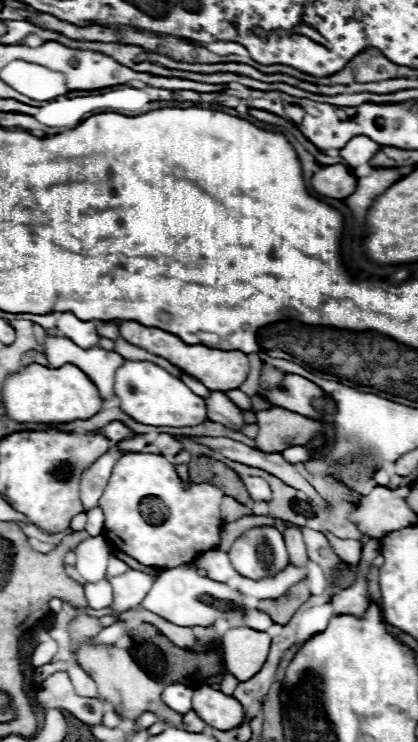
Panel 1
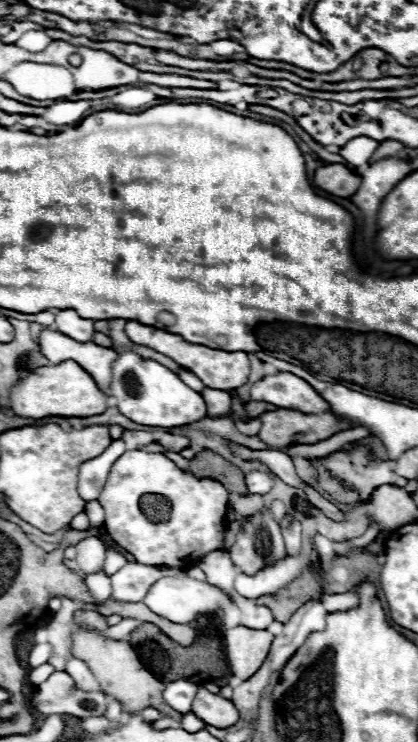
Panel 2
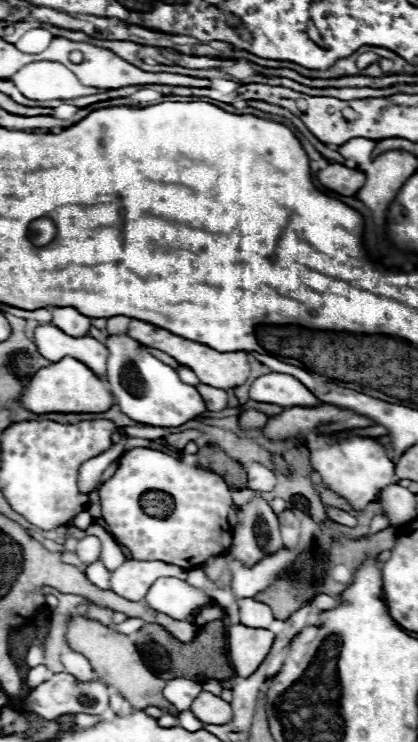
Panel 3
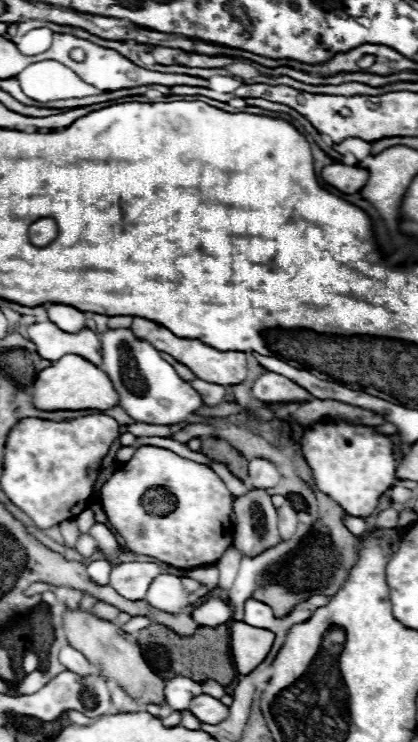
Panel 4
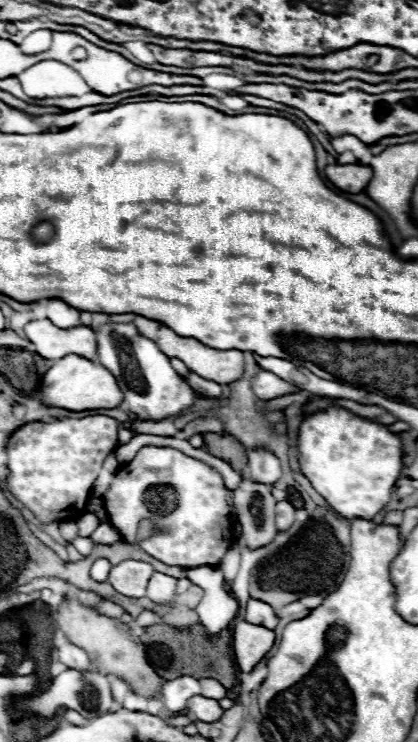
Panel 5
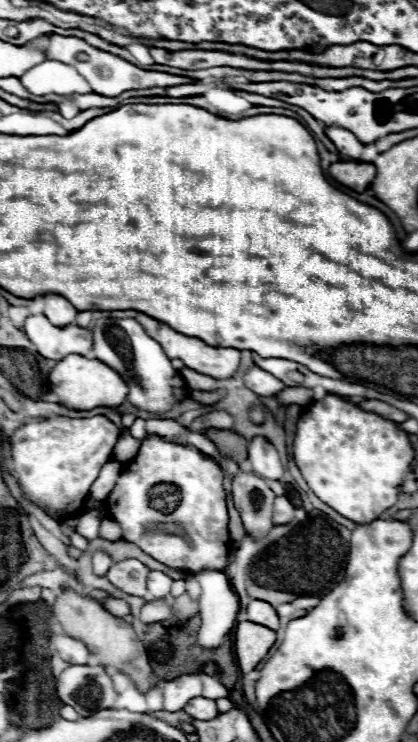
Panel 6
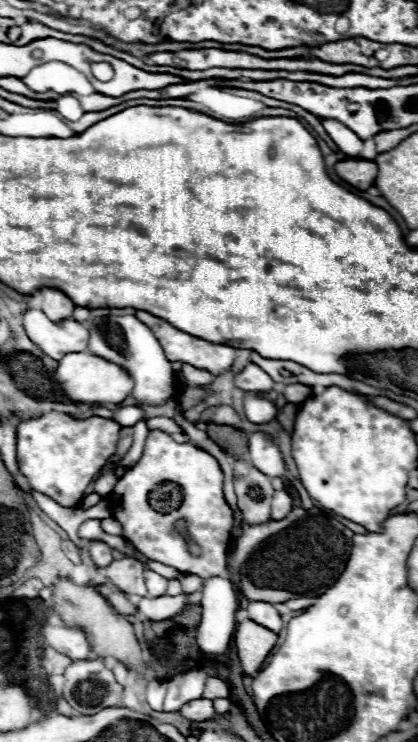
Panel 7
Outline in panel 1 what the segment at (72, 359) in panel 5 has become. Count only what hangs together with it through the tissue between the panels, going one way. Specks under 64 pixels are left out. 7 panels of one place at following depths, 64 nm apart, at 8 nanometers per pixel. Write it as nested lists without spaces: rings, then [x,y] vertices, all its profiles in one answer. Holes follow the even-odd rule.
[[[28,364],[16,374],[8,374],[2,388],[4,408],[8,418],[20,424],[64,424],[84,420],[102,410],[102,400],[90,378],[76,366],[66,364],[62,368],[46,368],[40,364]]]

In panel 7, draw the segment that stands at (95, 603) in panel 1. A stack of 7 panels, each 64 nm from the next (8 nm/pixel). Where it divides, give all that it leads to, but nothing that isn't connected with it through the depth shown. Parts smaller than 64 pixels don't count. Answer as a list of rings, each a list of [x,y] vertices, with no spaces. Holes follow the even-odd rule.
[[[96,540],[96,542],[90,546],[90,554],[92,554],[92,560],[94,560],[94,564],[96,564],[98,568],[104,568],[104,566],[108,566],[108,562],[114,560],[112,554],[110,554],[108,544],[104,544],[104,542],[100,542],[100,540]]]

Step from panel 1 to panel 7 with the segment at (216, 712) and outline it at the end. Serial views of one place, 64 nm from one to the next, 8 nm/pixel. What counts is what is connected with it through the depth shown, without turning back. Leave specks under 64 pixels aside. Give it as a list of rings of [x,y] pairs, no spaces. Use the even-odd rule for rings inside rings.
[[[198,698],[198,700],[192,700],[188,704],[184,704],[180,708],[180,714],[192,722],[202,722],[202,720],[212,720],[216,716],[214,712],[214,704],[212,700],[206,700],[206,698]]]

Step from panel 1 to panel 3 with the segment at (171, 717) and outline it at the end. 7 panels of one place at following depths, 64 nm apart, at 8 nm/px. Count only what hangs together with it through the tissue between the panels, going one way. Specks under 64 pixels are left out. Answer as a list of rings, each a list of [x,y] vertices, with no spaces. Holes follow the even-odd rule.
[[[76,616],[70,620],[68,624],[68,644],[72,650],[76,650],[78,654],[84,654],[84,658],[90,660],[92,668],[96,670],[96,676],[100,682],[104,682],[106,686],[112,686],[118,690],[120,696],[124,696],[132,708],[136,710],[144,710],[146,706],[158,706],[158,708],[166,708],[170,710],[172,716],[178,716],[178,710],[162,696],[162,688],[166,686],[164,680],[156,678],[142,662],[134,642],[128,636],[122,636],[106,626],[102,626],[100,622]]]

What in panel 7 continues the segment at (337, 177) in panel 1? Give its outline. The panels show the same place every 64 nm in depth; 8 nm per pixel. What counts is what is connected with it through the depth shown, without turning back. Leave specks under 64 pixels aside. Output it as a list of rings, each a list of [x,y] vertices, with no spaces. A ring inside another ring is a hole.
[[[344,160],[334,166],[334,172],[344,182],[352,184],[358,190],[368,190],[374,184],[378,166],[370,160]]]

